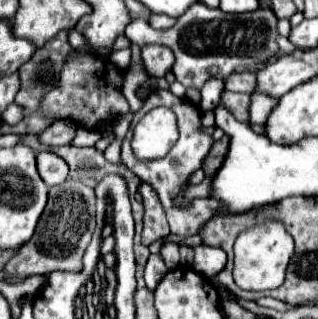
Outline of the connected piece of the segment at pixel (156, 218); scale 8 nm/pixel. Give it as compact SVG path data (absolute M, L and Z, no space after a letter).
M141 183L139 193L143 197L143 207L145 207L145 217L143 217L143 245L151 245L159 239L165 239L169 235L169 223L165 221L165 211L161 209L161 203L157 201L157 193L153 193L151 185Z

